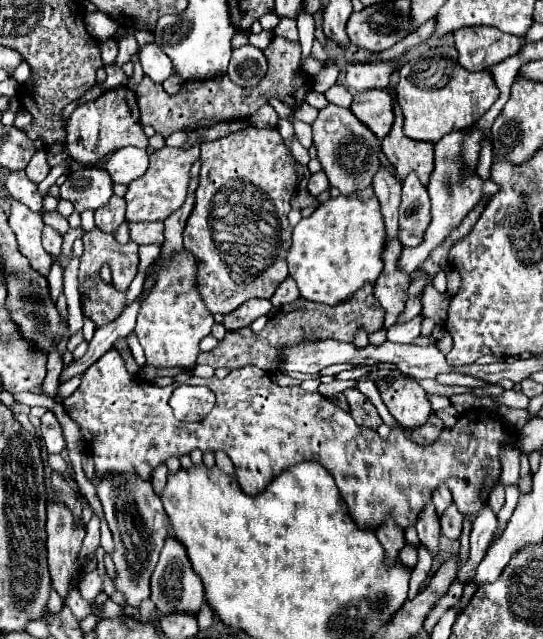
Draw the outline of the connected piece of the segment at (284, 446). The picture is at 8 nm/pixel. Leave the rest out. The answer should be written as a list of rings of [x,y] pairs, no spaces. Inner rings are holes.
[[[111,348],[107,354],[103,354],[83,376],[79,388],[65,398],[63,406],[65,412],[79,424],[81,436],[85,440],[87,452],[93,456],[95,462],[95,476],[105,476],[109,472],[133,472],[141,476],[143,480],[149,480],[153,468],[163,464],[171,456],[183,456],[191,454],[191,450],[199,448],[201,452],[217,452],[223,450],[235,470],[239,472],[239,486],[245,494],[255,496],[265,490],[269,480],[273,480],[279,472],[285,468],[291,468],[305,460],[315,460],[333,476],[341,498],[347,504],[349,514],[353,520],[357,520],[359,528],[373,528],[377,530],[385,520],[393,520],[401,530],[407,530],[415,524],[421,510],[427,506],[433,490],[437,484],[447,484],[447,488],[453,494],[453,502],[457,510],[473,522],[483,506],[487,504],[489,492],[499,484],[501,474],[501,460],[499,460],[499,448],[509,444],[507,428],[503,428],[503,422],[499,416],[487,412],[485,408],[467,410],[457,418],[457,424],[451,428],[443,428],[437,442],[429,446],[415,444],[401,428],[393,428],[391,434],[383,440],[375,430],[361,428],[353,422],[349,412],[343,412],[339,406],[329,402],[317,392],[305,392],[299,385],[279,386],[271,380],[267,372],[261,372],[255,366],[245,366],[239,370],[231,370],[223,380],[219,378],[197,378],[191,376],[187,380],[189,386],[207,386],[213,394],[217,394],[215,408],[199,422],[179,422],[169,406],[171,392],[177,384],[171,384],[167,388],[159,388],[155,384],[143,382],[139,376],[133,376],[127,372],[125,362],[121,354]]]

